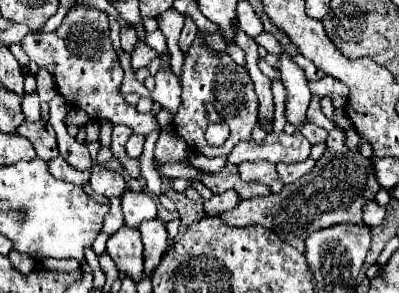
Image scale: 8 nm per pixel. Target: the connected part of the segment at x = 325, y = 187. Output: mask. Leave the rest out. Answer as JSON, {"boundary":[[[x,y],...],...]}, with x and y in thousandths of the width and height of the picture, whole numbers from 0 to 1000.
{"boundary":[[[835,440],[825,454],[820,474],[820,522],[794,549],[789,577],[769,597],[759,597],[749,618],[714,631],[709,652],[689,659],[689,666],[669,666],[669,672],[634,672],[634,679],[614,679],[604,686],[584,720],[569,720],[554,734],[554,754],[564,754],[569,768],[584,775],[614,775],[614,768],[654,768],[669,775],[679,788],[689,788],[689,802],[699,802],[699,816],[709,816],[714,829],[734,836],[739,850],[759,857],[759,823],[769,802],[779,802],[784,788],[805,782],[805,775],[825,775],[840,761],[905,761],[905,727],[910,727],[910,693],[935,686],[945,652],[955,645],[955,631],[945,631],[940,611],[940,584],[935,584],[935,556],[930,543],[910,536],[900,515],[880,515],[870,509],[870,468],[860,440]]]}

